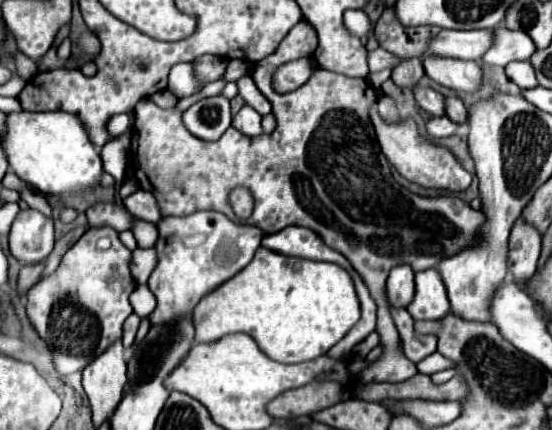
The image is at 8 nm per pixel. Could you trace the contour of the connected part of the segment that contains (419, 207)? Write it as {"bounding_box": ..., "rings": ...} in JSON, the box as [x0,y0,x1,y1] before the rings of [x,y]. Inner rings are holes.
{"bounding_box":[130,21,486,383],"rings":[[[300,21],[288,31],[288,35],[282,39],[282,43],[272,55],[268,55],[266,59],[254,65],[254,83],[262,91],[262,95],[270,101],[272,115],[276,117],[276,129],[270,135],[262,133],[256,137],[246,137],[234,127],[228,127],[228,131],[218,141],[208,143],[194,137],[184,127],[182,111],[178,111],[176,107],[162,109],[150,99],[138,101],[134,109],[134,131],[132,131],[132,147],[130,147],[134,175],[140,183],[140,189],[150,191],[156,197],[162,217],[172,217],[172,215],[184,217],[200,209],[212,209],[232,219],[228,193],[232,187],[242,185],[242,187],[248,187],[256,199],[254,213],[246,221],[248,225],[256,225],[264,233],[276,233],[288,225],[300,225],[316,231],[328,247],[338,249],[344,257],[350,259],[352,267],[360,273],[362,281],[366,283],[378,307],[376,333],[380,335],[382,355],[360,373],[360,381],[362,383],[406,381],[414,377],[418,369],[400,351],[400,337],[383,298],[388,271],[394,265],[406,263],[412,267],[414,273],[418,273],[418,271],[436,267],[442,259],[456,255],[456,251],[460,249],[474,247],[480,239],[480,231],[472,231],[472,239],[444,239],[444,243],[440,243],[440,239],[436,237],[460,237],[464,233],[460,233],[460,229],[458,231],[444,229],[444,227],[438,229],[438,225],[484,225],[486,215],[482,215],[482,211],[474,211],[470,205],[454,197],[438,197],[438,199],[418,197],[394,181],[390,173],[390,165],[378,147],[372,123],[368,119],[368,109],[376,101],[376,91],[366,83],[366,79],[352,79],[326,69],[314,69],[314,73],[302,87],[290,93],[276,93],[272,89],[274,71],[288,61],[294,61],[300,57],[312,57],[316,45],[318,45],[318,39],[316,39],[314,27],[306,21]]]}

